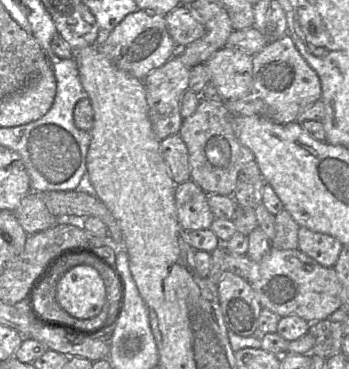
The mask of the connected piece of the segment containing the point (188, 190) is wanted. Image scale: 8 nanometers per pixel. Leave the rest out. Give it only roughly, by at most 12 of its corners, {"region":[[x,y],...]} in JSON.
{"region":[[191,180],[176,184],[185,231],[209,229],[215,219],[207,193]]}

